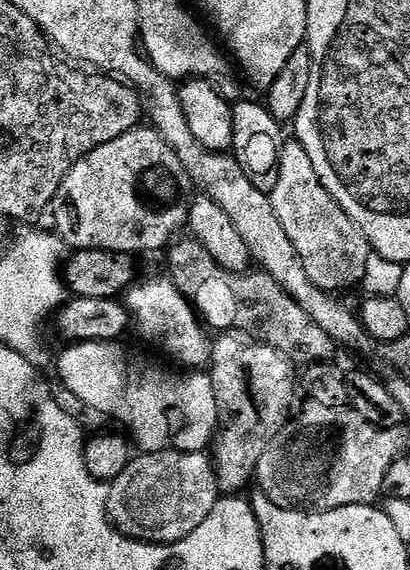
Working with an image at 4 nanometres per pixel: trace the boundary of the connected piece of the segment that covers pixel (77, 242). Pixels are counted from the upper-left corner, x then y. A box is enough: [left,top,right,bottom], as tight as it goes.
[50,125,194,252]

